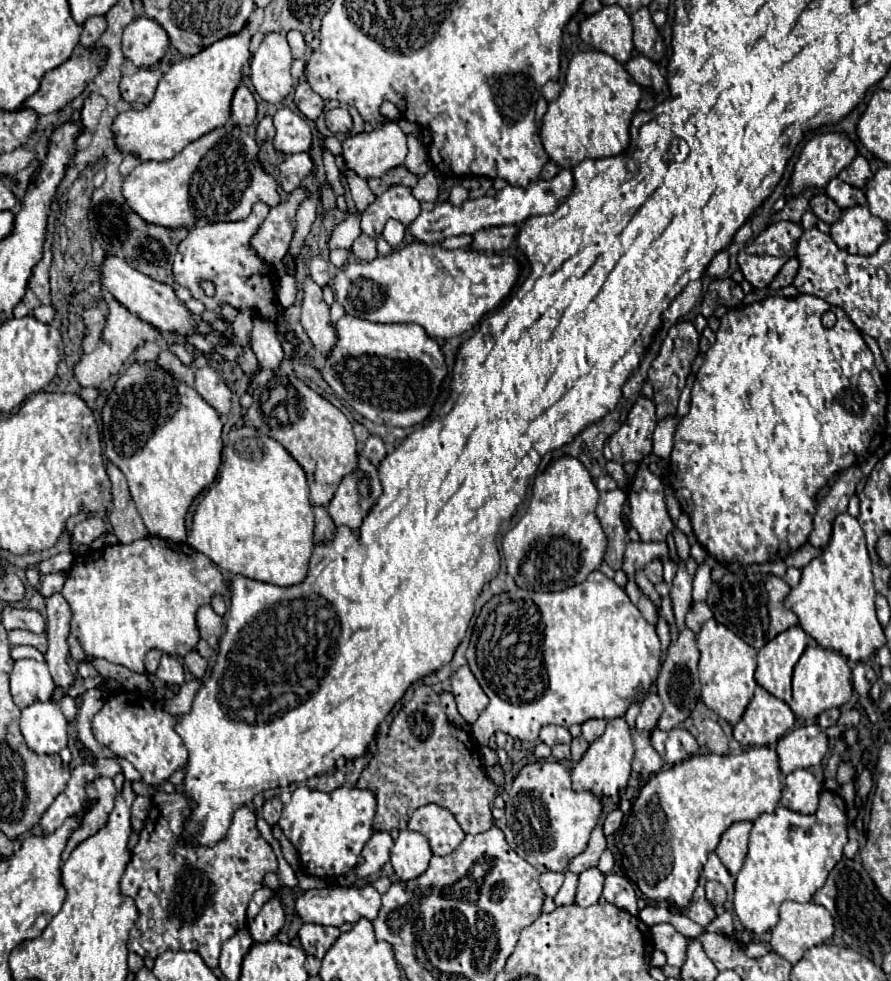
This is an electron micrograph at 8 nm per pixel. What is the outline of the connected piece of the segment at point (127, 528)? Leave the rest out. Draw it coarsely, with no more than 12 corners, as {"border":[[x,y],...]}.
{"border":[[108,468],[110,524],[120,544],[150,536],[134,506],[124,474]]}

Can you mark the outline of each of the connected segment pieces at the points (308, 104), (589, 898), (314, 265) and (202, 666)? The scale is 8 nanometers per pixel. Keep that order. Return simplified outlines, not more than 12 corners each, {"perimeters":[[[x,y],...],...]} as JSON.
{"perimeters":[[[298,82],[294,102],[306,118],[316,120],[324,98],[310,88]],[[598,868],[580,874],[578,906],[592,906],[602,896],[604,878]],[[321,256],[310,259],[312,280],[320,288],[330,284],[330,268]],[[190,650],[182,662],[200,680],[206,676],[208,662]]]}

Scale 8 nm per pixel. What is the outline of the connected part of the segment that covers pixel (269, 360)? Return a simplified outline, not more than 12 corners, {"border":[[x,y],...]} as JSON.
{"border":[[254,318],[252,350],[262,366],[250,388],[266,385],[284,358],[276,326]]}

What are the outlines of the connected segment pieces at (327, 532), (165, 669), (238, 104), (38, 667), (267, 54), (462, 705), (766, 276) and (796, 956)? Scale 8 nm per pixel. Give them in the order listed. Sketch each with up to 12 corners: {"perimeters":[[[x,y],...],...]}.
{"perimeters":[[[314,506],[316,542],[330,540],[336,524],[324,506]],[[164,654],[154,676],[178,686],[184,682],[180,658]],[[240,84],[232,96],[230,118],[250,126],[256,118],[256,100]],[[14,662],[10,694],[18,708],[50,700],[46,662]],[[266,34],[250,60],[262,100],[294,88],[286,36]],[[468,666],[450,676],[460,716],[474,724],[488,696]],[[770,224],[738,254],[744,278],[766,288],[796,256],[802,226]],[[790,900],[770,946],[796,964],[834,934],[824,906]]]}

